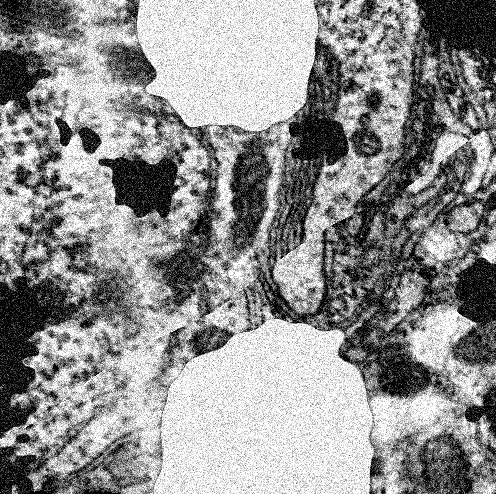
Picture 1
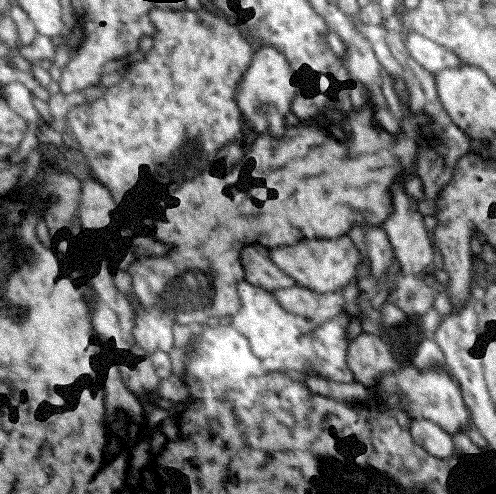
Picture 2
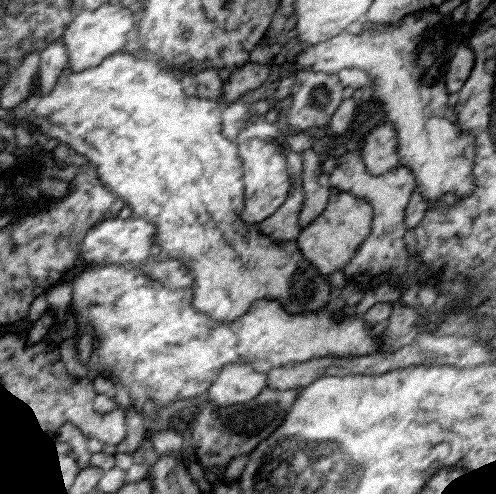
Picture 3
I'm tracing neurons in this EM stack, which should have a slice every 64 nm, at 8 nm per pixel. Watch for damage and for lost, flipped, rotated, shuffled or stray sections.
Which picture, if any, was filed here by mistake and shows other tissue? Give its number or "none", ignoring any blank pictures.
1

